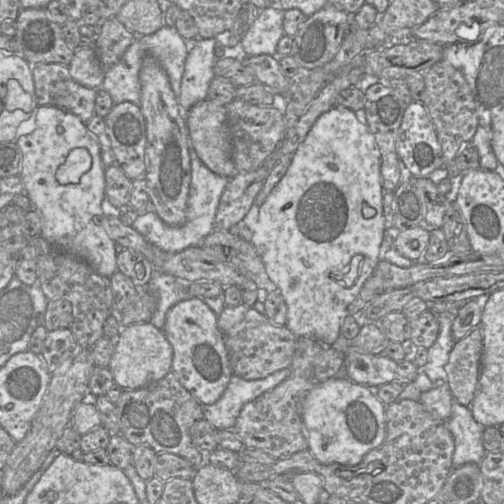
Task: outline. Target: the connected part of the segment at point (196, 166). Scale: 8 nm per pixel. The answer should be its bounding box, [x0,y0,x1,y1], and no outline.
[132,133,230,252]

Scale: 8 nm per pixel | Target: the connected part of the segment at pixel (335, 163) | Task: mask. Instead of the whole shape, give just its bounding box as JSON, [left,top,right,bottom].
[251,107,385,345]

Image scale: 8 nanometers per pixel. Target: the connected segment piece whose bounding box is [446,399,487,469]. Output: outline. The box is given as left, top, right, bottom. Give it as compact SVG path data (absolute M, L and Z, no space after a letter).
M454 399L446 424L455 444L452 469L470 462L480 464L487 453L483 446L484 427L475 421L471 410Z

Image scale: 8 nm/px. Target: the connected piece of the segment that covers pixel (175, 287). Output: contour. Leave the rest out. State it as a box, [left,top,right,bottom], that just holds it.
[147,269,191,330]

